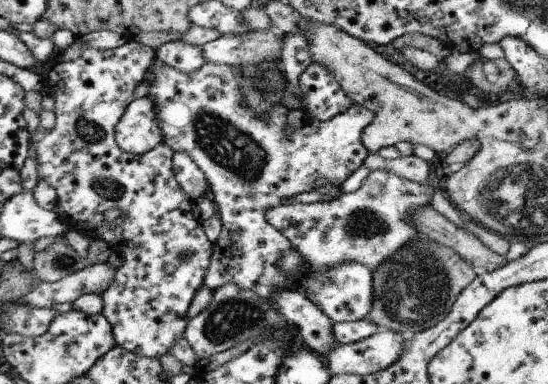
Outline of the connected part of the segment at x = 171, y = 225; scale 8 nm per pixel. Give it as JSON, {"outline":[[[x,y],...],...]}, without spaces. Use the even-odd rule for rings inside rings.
{"outline":[[[76,38],[75,42],[64,51],[63,60],[53,65],[51,70],[52,80],[49,83],[49,86],[52,88],[51,95],[55,98],[56,110],[54,113],[56,116],[56,124],[49,132],[45,132],[43,128],[39,128],[39,132],[33,136],[34,146],[37,148],[37,154],[39,155],[38,176],[41,179],[47,180],[57,191],[57,201],[54,211],[59,215],[59,218],[67,224],[69,230],[71,228],[75,228],[76,230],[76,228],[79,227],[81,232],[90,236],[91,239],[98,237],[99,240],[106,241],[112,250],[118,251],[122,256],[123,264],[115,271],[111,284],[100,294],[104,302],[102,315],[109,321],[115,344],[125,348],[125,350],[129,352],[134,352],[140,357],[157,359],[161,355],[169,353],[170,348],[178,341],[178,338],[184,336],[189,321],[188,308],[198,288],[204,285],[205,273],[210,263],[213,243],[209,241],[209,238],[205,235],[201,227],[201,220],[191,209],[193,201],[186,195],[186,192],[183,192],[183,189],[177,182],[172,163],[173,152],[171,147],[168,147],[162,142],[146,153],[134,155],[133,153],[123,152],[116,141],[116,124],[121,120],[126,108],[135,100],[134,90],[139,83],[143,82],[145,71],[156,59],[156,53],[151,47],[132,39],[123,46],[114,49],[99,50],[94,49],[90,45],[81,45],[78,42],[78,38]],[[111,208],[118,208],[121,211],[122,223],[120,226],[110,227],[109,224],[105,222],[103,213],[106,210],[111,210]]]}

